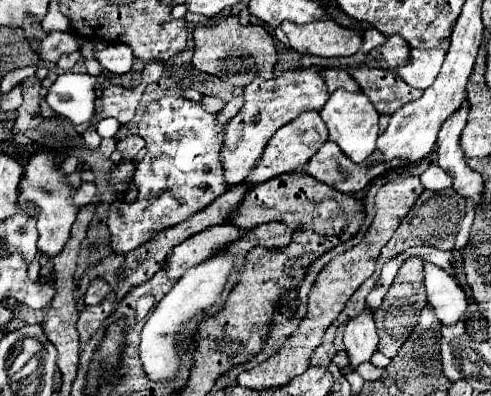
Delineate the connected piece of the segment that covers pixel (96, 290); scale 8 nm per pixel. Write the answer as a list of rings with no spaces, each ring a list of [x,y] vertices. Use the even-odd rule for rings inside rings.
[[[96,278],[96,280],[92,280],[90,288],[86,290],[84,302],[86,302],[86,304],[90,304],[90,306],[96,306],[96,304],[100,304],[100,302],[104,302],[104,300],[106,300],[108,292],[110,292],[110,286],[108,286],[104,280]]]

